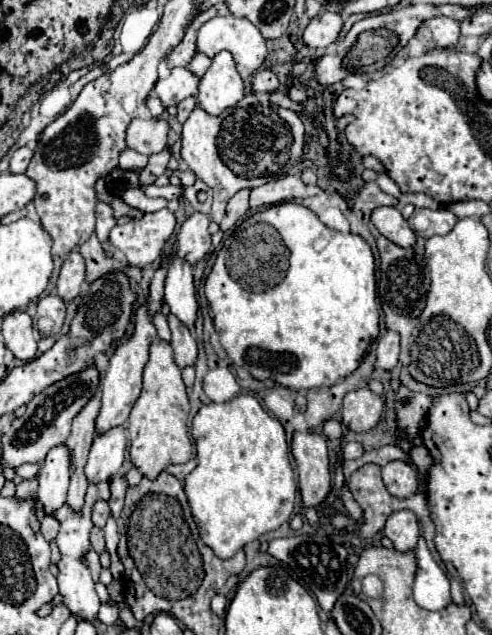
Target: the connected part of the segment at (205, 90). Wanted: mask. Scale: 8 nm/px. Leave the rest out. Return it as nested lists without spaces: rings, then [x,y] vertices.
[[[219,52],[199,84],[199,106],[211,116],[219,116],[225,108],[235,106],[245,96],[243,80],[235,68],[233,56]]]

